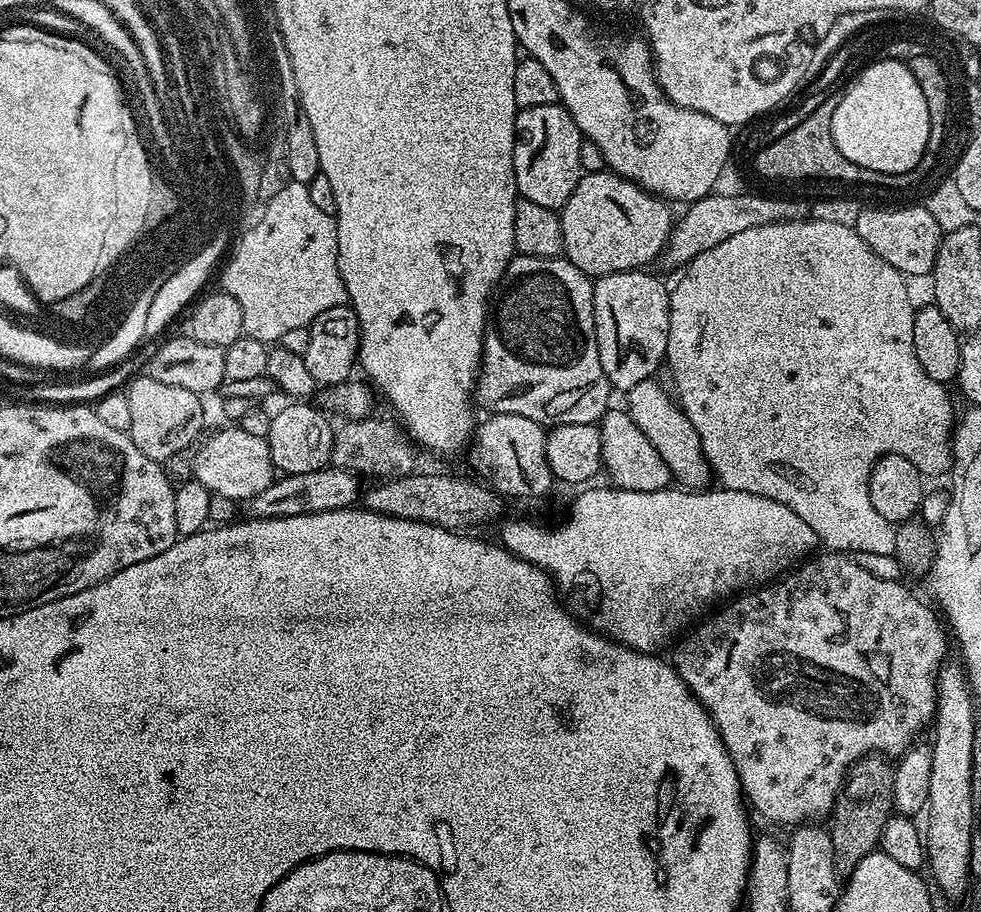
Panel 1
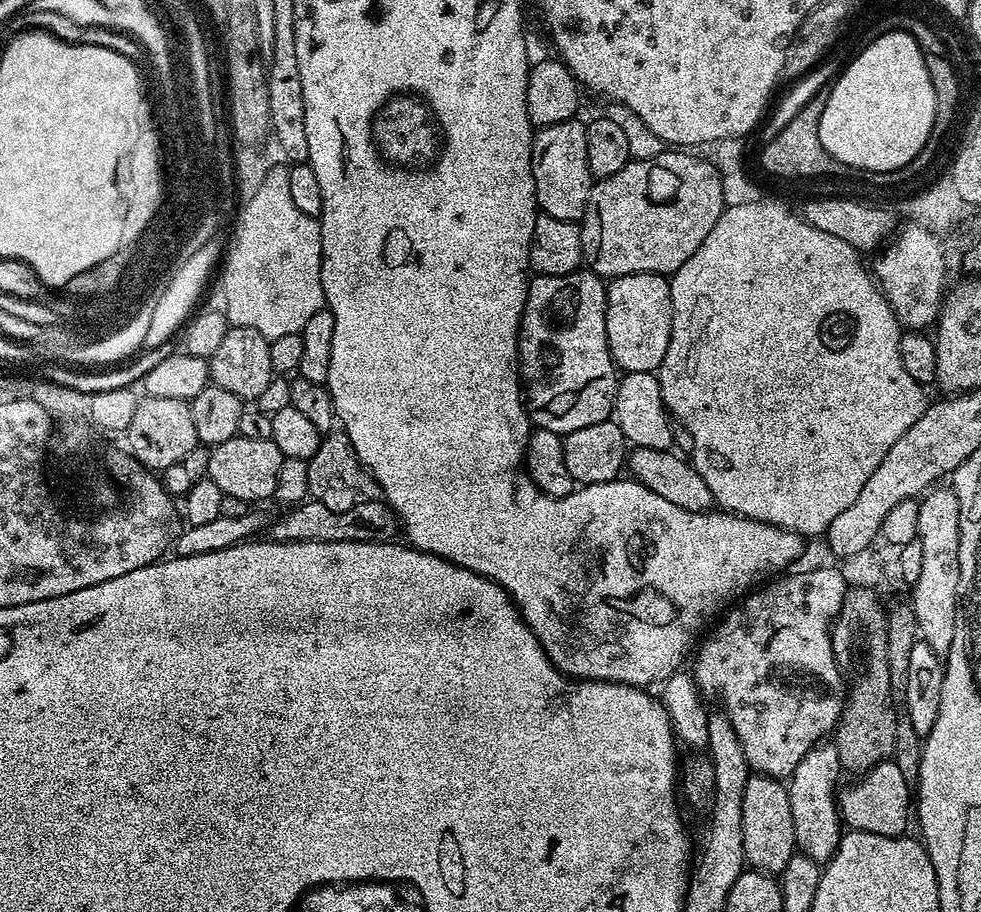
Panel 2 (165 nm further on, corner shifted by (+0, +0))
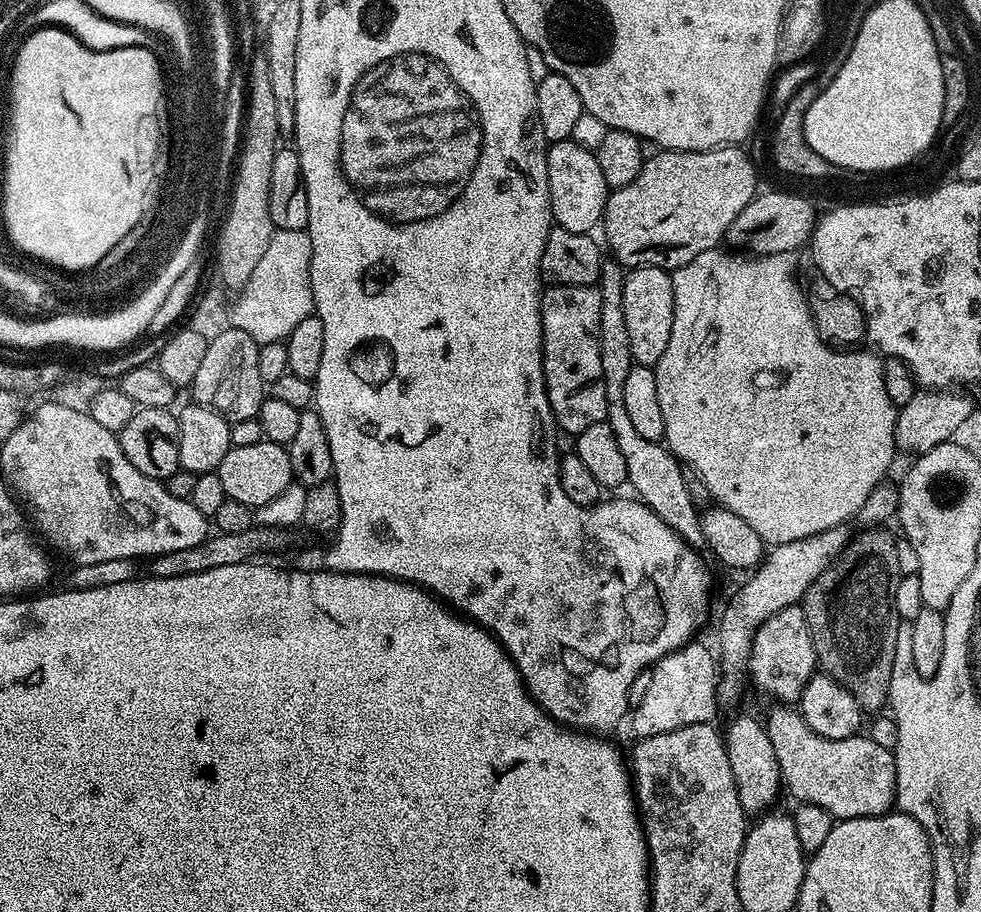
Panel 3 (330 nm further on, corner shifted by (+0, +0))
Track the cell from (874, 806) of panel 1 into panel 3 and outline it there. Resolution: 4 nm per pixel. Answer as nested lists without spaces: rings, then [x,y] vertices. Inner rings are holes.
[[[868,526],[860,532],[851,537],[848,541],[847,548],[832,561],[832,565],[827,568],[822,574],[818,574],[818,578],[811,586],[804,591],[804,598],[802,601],[802,607],[804,609],[804,617],[808,623],[808,633],[812,639],[812,651],[816,653],[816,663],[819,671],[825,676],[834,678],[842,687],[851,694],[857,703],[860,704],[861,709],[865,713],[876,712],[881,707],[882,709],[888,703],[888,687],[890,686],[890,669],[894,667],[894,646],[898,642],[898,626],[900,625],[901,618],[896,613],[896,607],[894,606],[894,590],[896,589],[896,582],[900,579],[901,574],[899,572],[897,551],[895,550],[897,537],[891,536],[887,532],[887,527],[884,526]]]

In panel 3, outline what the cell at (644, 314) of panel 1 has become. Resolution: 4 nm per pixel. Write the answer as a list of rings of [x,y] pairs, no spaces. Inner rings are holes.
[[[634,268],[625,275],[622,306],[626,310],[626,327],[630,330],[630,354],[640,366],[655,366],[666,354],[674,322],[672,277],[662,268]]]

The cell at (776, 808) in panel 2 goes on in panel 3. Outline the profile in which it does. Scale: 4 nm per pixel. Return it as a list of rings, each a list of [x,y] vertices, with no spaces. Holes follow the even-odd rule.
[[[736,716],[728,724],[728,729],[723,729],[724,749],[730,758],[730,770],[734,774],[734,786],[738,786],[738,802],[742,802],[742,810],[746,814],[764,814],[773,807],[776,795],[782,792],[782,781],[778,760],[775,757],[774,745],[770,742],[765,725],[755,720],[752,716]]]

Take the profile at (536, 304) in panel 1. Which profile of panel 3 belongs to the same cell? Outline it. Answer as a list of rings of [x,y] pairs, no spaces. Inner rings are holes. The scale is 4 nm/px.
[[[553,284],[545,287],[540,297],[544,381],[552,419],[561,433],[575,434],[608,418],[602,354],[598,354],[601,310],[600,289],[590,284]]]

